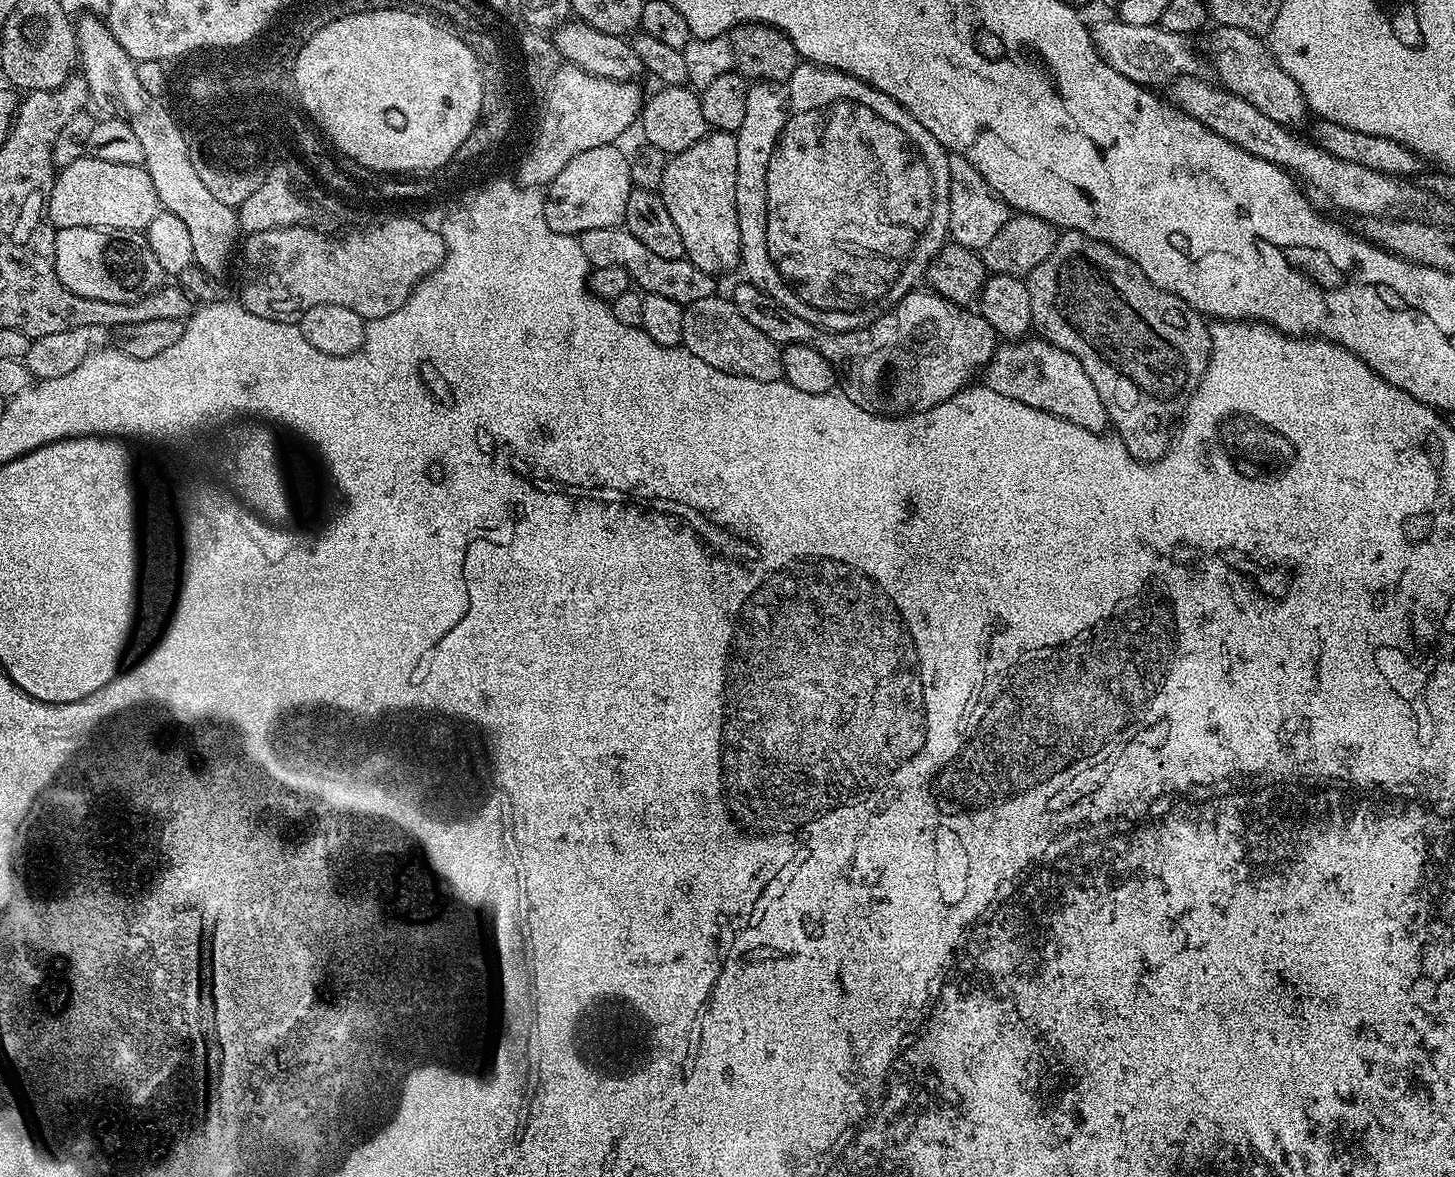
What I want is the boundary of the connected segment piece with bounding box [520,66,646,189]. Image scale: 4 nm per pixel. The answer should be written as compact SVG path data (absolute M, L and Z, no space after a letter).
M571 66L560 67L554 76L552 92L549 92L548 111L544 115L544 132L540 132L539 141L531 155L528 155L523 164L523 171L520 172L523 180L527 181L527 187L543 189L551 184L553 178L562 174L562 166L566 166L570 158L582 154L582 150L594 150L594 146L616 144L619 136L640 119L640 109L644 107L646 99L646 92L643 92L640 86L639 83L626 80L598 78L594 74L586 74L586 70L578 70Z

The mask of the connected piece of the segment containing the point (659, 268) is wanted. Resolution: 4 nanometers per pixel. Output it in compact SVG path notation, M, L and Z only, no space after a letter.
M622 226L594 227L593 230L579 233L578 239L591 269L621 267L627 271L631 281L643 293L659 294L687 306L701 298L713 296L717 291L717 281L708 272L699 270L686 258L666 259L659 257Z

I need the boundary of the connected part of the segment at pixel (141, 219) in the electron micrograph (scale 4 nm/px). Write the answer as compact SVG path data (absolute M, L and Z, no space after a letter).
M87 154L55 173L52 193L48 196L48 221L57 230L90 226L144 232L161 210L162 205L147 168L138 164L122 166L122 162L102 162L102 158Z

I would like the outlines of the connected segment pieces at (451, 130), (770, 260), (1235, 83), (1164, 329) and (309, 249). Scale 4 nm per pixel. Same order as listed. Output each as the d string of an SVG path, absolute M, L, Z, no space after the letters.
M395 6L378 9L375 12L354 13L340 20L329 19L324 27L316 30L314 36L310 38L308 48L300 56L297 81L300 83L300 92L304 96L305 104L308 104L308 108L315 113L320 124L332 133L336 143L340 144L345 152L351 152L357 159L363 160L364 164L372 165L374 168L423 168L440 164L444 157L456 148L456 144L463 140L468 128L471 128L480 102L480 80L476 75L476 63L467 48L457 43L447 33L440 32L440 29L434 26L432 18L427 15L416 10L403 12Z
M800 62L784 83L756 82L749 87L746 98L746 119L740 131L735 133L738 142L738 174L736 175L736 217L740 231L740 262L747 283L758 286L770 298L774 298L786 310L806 318L813 329L829 332L852 332L872 323L872 312L864 316L828 316L828 312L812 312L804 308L792 292L788 292L788 112L800 112L800 108L812 108L812 104L824 104L832 96L852 96L852 100L864 100L872 104L876 112L884 112L888 120L904 124L912 132L912 140L924 148L924 156L936 164L936 220L932 220L932 232L920 240L920 248L943 248L950 236L950 166L949 153L893 96L882 94L866 81L854 78L848 72L836 68L824 68L821 64Z
M1237 28L1215 29L1217 32L1208 40L1208 52L1212 55L1212 64L1216 67L1219 85L1228 92L1238 94L1250 102L1250 106L1258 106L1266 118L1274 118L1274 122L1283 124L1293 130L1307 116L1310 109L1302 90L1298 90L1298 82L1278 66L1272 49L1257 33L1238 30Z
M1065 231L1063 234L1057 235L1056 245L1050 258L1046 258L1046 262L1034 266L1034 270L1026 279L1030 290L1032 327L1038 333L1039 339L1048 340L1054 346L1074 354L1074 358L1078 358L1078 362L1082 362L1082 370L1086 370L1086 374L1090 374L1090 382L1094 382L1094 390L1098 390L1098 398L1102 398L1102 402L1106 406L1108 419L1115 435L1124 441L1126 450L1135 460L1145 462L1161 460L1170 447L1170 438L1166 434L1164 425L1173 423L1184 409L1189 407L1191 398L1196 389L1200 387L1202 378L1208 369L1208 359L1212 357L1212 334L1205 317L1201 316L1199 312L1195 312L1186 302L1182 302L1182 298L1154 286L1154 282L1150 282L1150 278L1146 278L1146 274L1142 274L1142 270L1133 262L1131 256L1124 255L1117 248L1111 248L1110 245L1104 244L1100 240L1092 240L1081 232Z
M396 220L396 223L380 228L371 235L352 232L349 240L338 241L322 233L319 227L302 224L251 233L244 252L246 272L240 284L239 303L250 310L250 314L258 314L267 320L287 321L314 306L346 306L346 310L354 310L354 314L366 322L386 318L386 314L394 314L394 310L398 310L398 306L402 306L411 294L412 280L433 268L443 252L436 236L406 220Z

